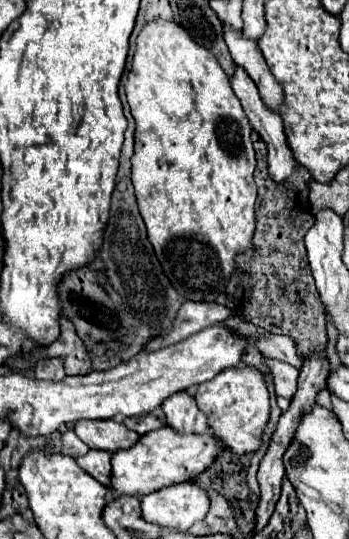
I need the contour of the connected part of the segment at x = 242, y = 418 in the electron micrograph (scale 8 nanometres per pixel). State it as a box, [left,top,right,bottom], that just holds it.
[196,366,270,454]

